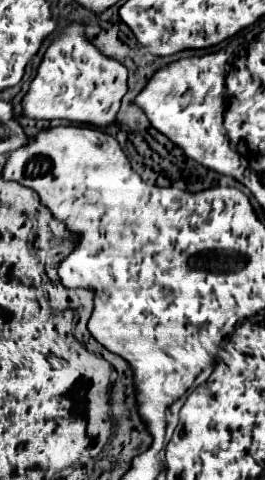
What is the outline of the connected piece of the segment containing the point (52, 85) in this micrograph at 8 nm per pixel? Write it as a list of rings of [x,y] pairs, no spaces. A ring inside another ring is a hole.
[[[68,23],[48,47],[30,91],[22,99],[22,113],[30,119],[66,119],[108,127],[118,115],[122,97],[128,91],[128,69],[106,57],[94,43],[88,41],[82,23]]]

